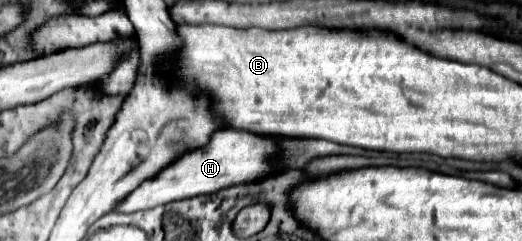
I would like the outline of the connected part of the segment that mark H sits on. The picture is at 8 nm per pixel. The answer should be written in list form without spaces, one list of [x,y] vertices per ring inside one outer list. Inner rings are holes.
[[[228,128],[216,130],[210,136],[210,142],[206,146],[188,150],[186,154],[176,158],[172,166],[166,166],[166,170],[160,170],[156,178],[142,182],[132,194],[128,194],[122,202],[118,202],[114,212],[134,214],[142,210],[152,210],[156,206],[162,206],[174,200],[192,198],[198,194],[212,194],[234,184],[256,182],[258,178],[264,178],[266,174],[280,168],[274,162],[274,156],[276,156],[276,146],[270,136],[260,136],[260,134],[242,132],[242,130],[228,130]]]

